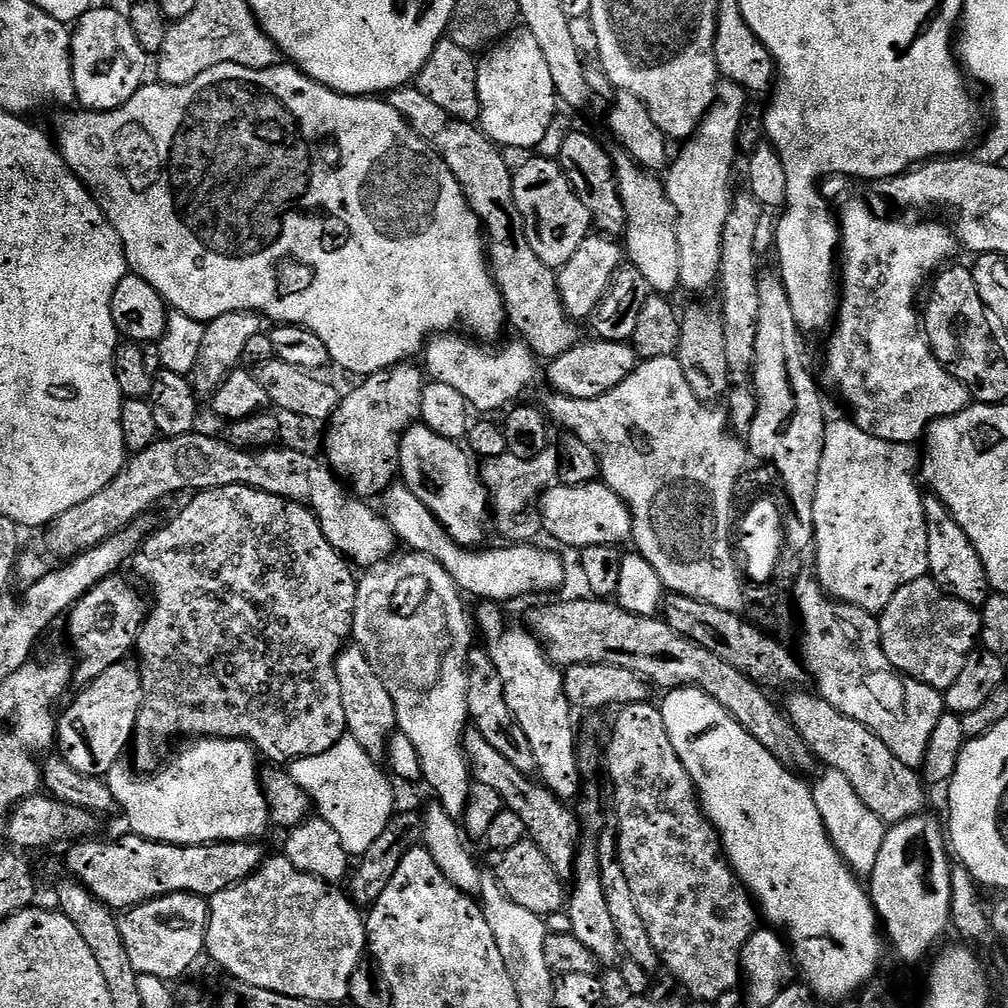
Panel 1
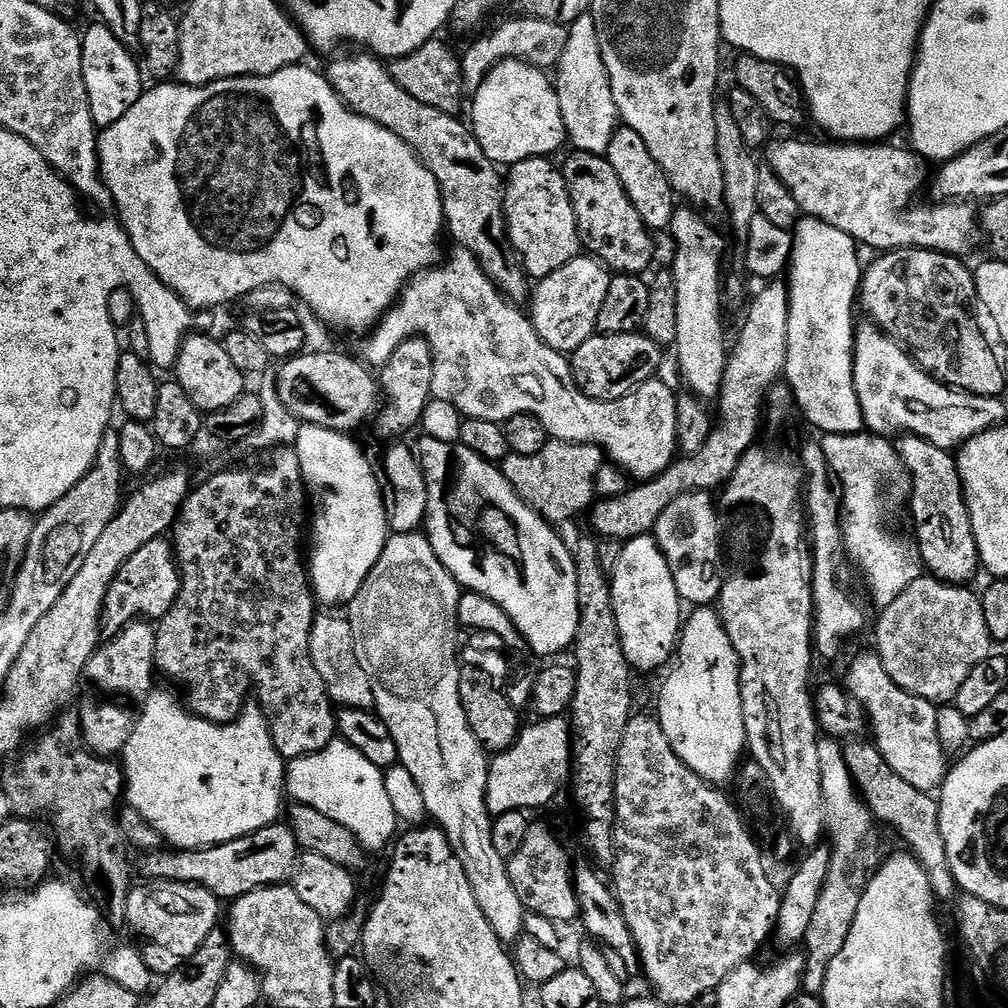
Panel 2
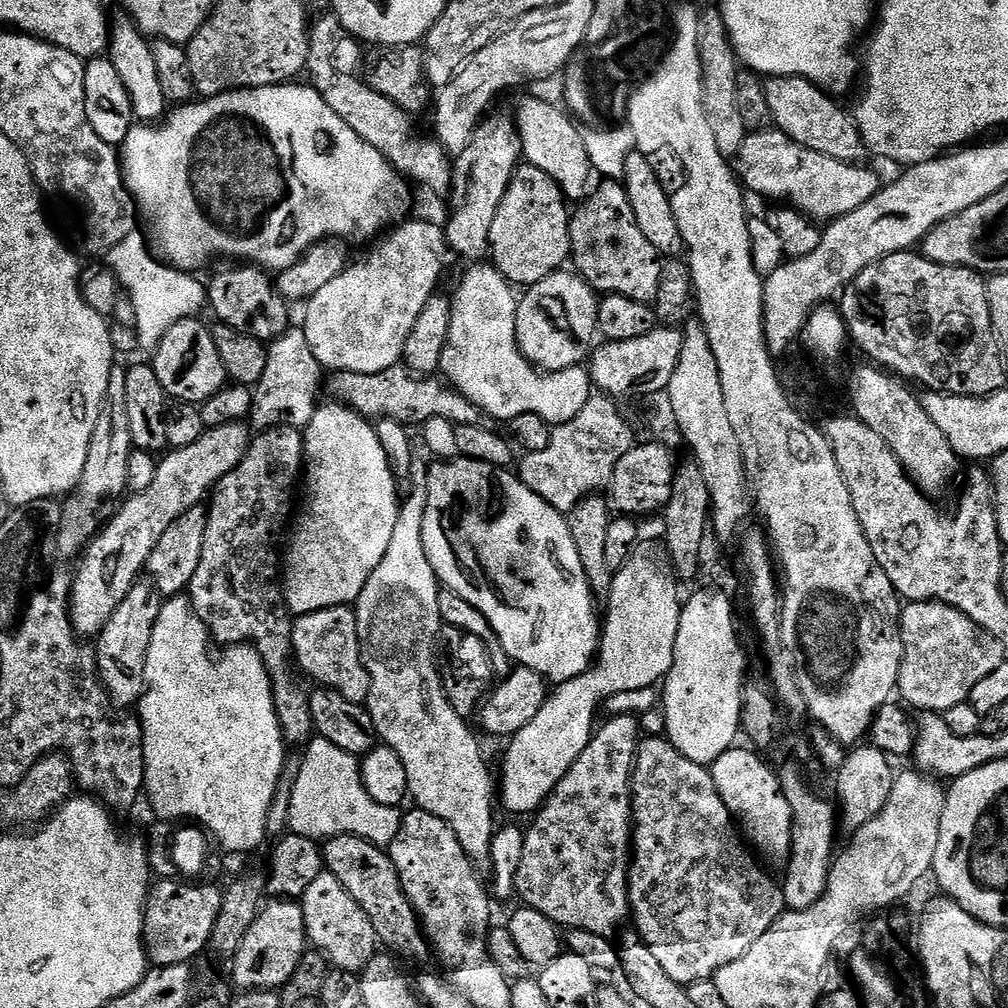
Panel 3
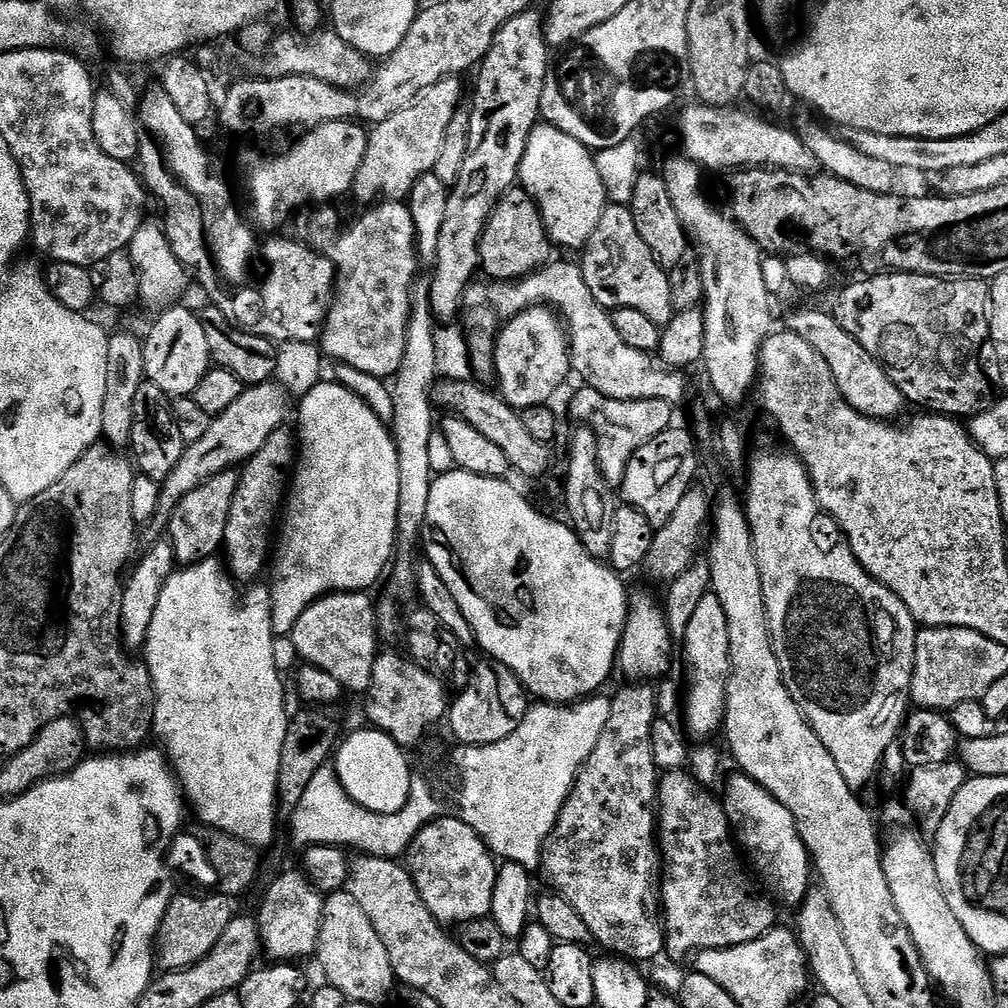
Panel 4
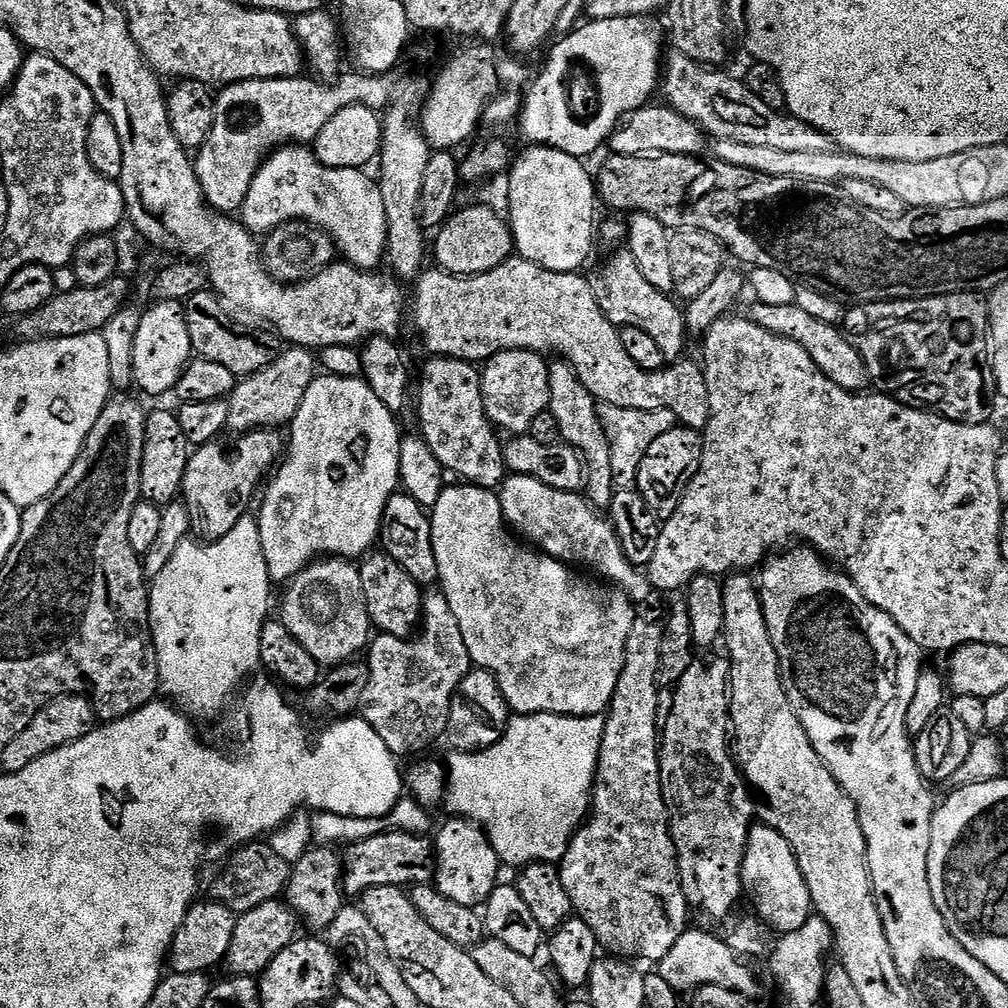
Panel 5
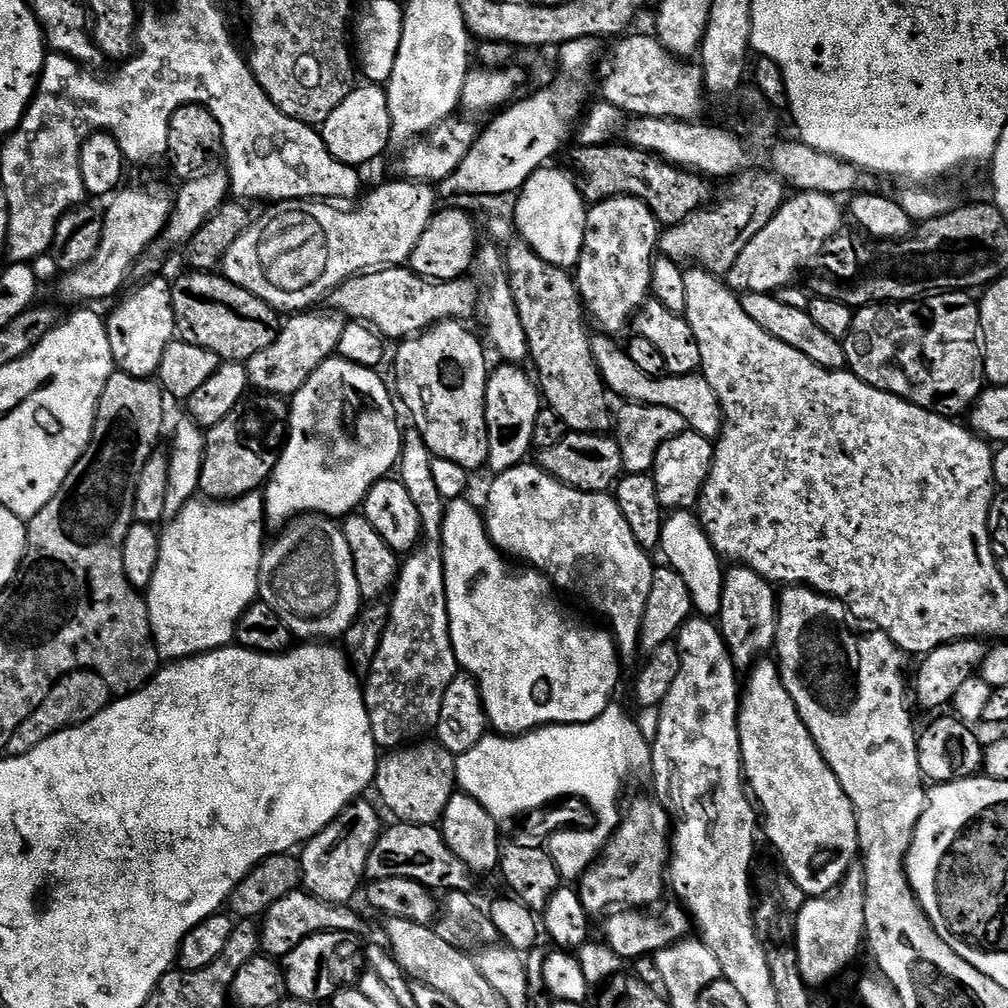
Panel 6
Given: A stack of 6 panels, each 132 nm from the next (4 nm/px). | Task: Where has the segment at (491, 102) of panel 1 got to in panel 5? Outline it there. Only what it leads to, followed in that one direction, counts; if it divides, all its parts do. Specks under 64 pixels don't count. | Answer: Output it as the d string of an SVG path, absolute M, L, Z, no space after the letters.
M529 145L526 152L515 159L508 172L508 212L510 217L510 227L512 230L512 242L515 251L523 260L534 262L538 266L542 266L546 270L554 270L555 272L580 272L583 264L587 262L588 255L592 252L592 243L598 240L598 219L596 220L596 204L598 205L598 193L596 190L595 179L588 172L579 157L566 154L557 148L546 147L544 145Z

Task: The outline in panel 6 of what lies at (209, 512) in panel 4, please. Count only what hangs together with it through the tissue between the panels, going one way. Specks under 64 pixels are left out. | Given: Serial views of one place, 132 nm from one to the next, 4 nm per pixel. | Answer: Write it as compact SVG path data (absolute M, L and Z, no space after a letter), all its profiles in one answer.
M256 394L230 410L230 414L226 414L218 426L207 429L208 442L202 462L200 492L209 500L221 502L259 493L272 479L272 472L284 450L289 415L287 399Z

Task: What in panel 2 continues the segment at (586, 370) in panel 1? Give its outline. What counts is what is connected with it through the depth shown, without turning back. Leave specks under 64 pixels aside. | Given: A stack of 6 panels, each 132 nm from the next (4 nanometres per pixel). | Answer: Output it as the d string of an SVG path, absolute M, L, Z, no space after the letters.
M640 332L597 334L586 338L578 350L571 353L572 376L576 384L592 400L617 400L629 396L638 386L653 379L663 362L661 345Z

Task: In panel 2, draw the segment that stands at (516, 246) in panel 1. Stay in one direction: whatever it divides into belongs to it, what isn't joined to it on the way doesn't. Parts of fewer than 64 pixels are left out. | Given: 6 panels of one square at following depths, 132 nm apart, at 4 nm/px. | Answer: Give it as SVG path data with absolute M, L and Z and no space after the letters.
M368 52L361 53L338 58L326 70L333 90L352 111L398 134L416 152L439 182L447 235L452 235L459 247L468 248L470 254L474 254L485 274L507 299L527 301L530 277L524 270L520 255L508 240L504 178L499 167L486 156L465 121L462 123L459 117L426 106L411 97L394 81L381 59Z

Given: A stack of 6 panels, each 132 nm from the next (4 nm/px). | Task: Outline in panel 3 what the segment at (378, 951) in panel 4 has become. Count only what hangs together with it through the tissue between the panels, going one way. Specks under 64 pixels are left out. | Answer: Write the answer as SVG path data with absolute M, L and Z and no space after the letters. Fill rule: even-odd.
M325 870L300 897L307 941L339 971L361 973L378 952L378 941L369 916L354 902L346 888L331 872ZM313 943L313 944L312 944Z

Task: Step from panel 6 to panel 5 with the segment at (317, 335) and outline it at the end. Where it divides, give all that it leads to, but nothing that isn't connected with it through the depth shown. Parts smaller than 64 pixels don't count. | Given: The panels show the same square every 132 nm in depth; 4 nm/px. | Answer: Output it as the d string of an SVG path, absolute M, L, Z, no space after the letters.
M288 346L270 366L258 370L253 376L243 377L228 397L228 425L233 433L252 432L255 428L279 429L294 417L302 398L318 375L318 360L309 349Z

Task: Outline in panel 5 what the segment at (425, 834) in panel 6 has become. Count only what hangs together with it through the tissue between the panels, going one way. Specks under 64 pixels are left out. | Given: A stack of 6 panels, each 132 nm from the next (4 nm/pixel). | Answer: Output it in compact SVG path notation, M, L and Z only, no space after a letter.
M385 830L356 844L347 845L343 853L345 897L359 898L374 886L404 888L417 884L432 884L436 874L436 854L427 835L399 830Z

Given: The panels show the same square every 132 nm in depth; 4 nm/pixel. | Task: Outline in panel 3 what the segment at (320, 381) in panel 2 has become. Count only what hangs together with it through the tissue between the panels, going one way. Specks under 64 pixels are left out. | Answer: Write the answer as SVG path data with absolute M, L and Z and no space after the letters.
M403 363L378 370L378 374L358 374L357 372L334 372L327 377L326 392L333 401L346 408L353 408L359 416L369 421L396 420L405 426L423 426L428 419L446 418L455 426L480 424L482 413L470 398L466 398L457 388L440 378L425 378Z

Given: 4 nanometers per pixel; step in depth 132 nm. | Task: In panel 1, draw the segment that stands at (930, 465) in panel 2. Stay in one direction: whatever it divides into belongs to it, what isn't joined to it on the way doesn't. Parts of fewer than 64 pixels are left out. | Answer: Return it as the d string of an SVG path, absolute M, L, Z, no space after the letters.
M934 494L924 497L924 513L928 522L928 570L930 579L949 596L966 602L977 610L984 607L992 583L988 580L986 566L975 546L970 542L966 530L950 514L950 510Z

